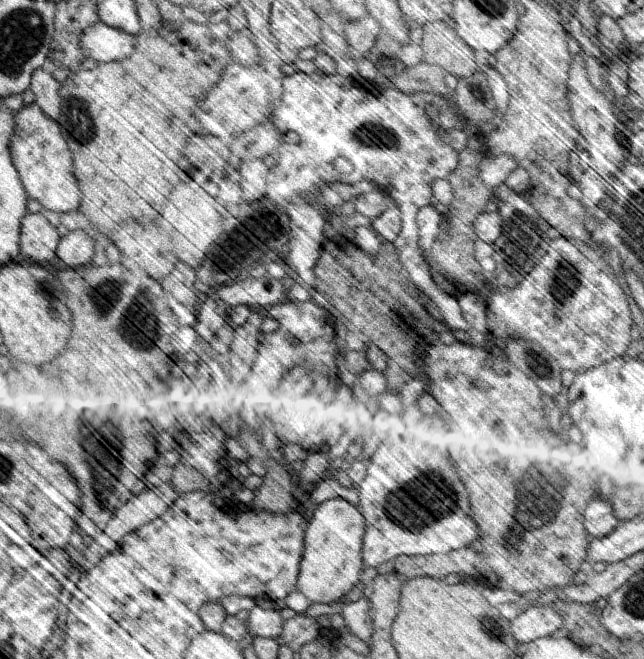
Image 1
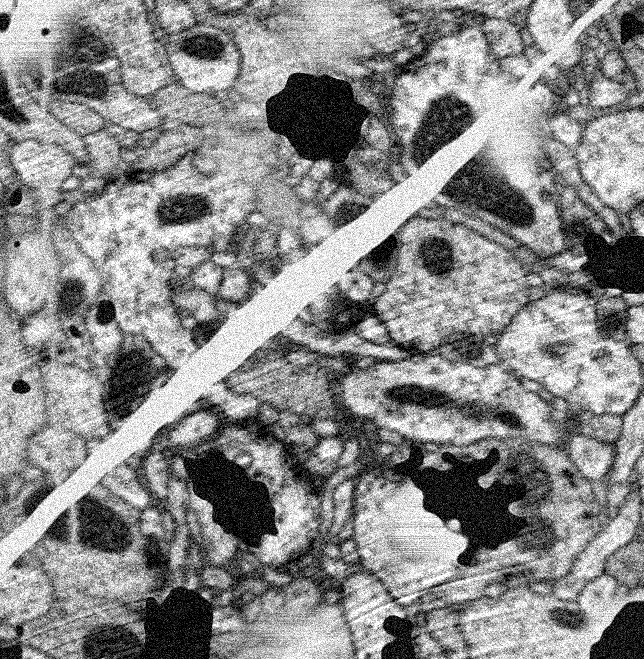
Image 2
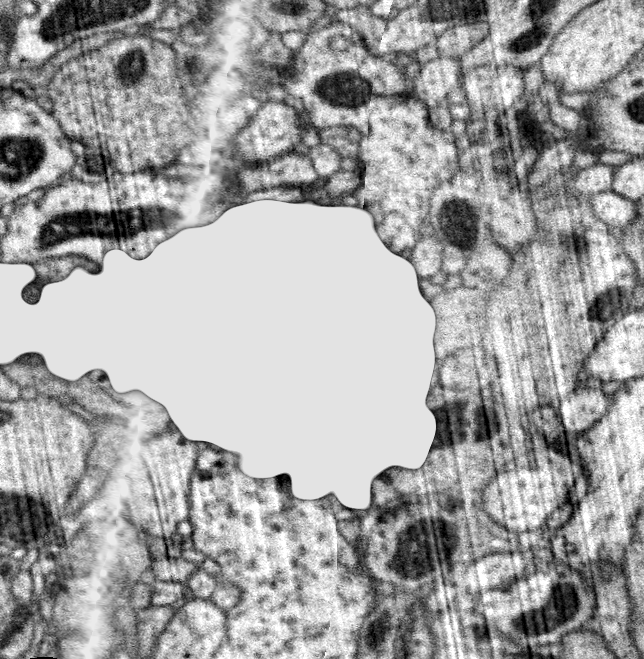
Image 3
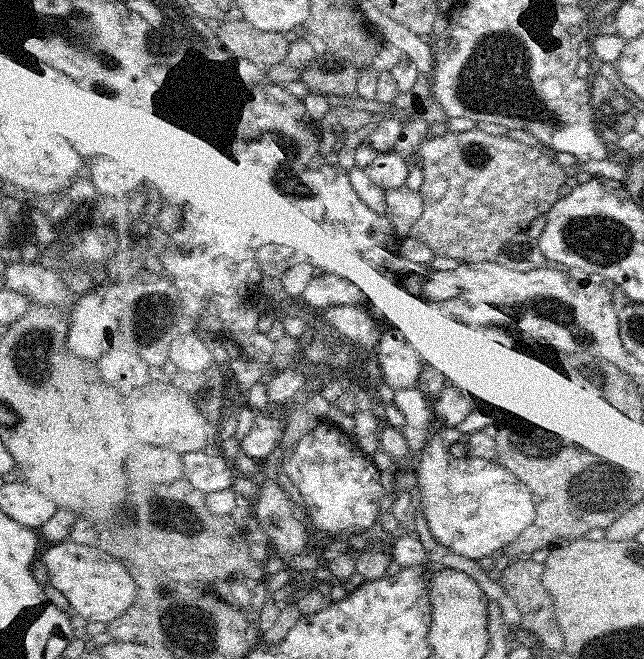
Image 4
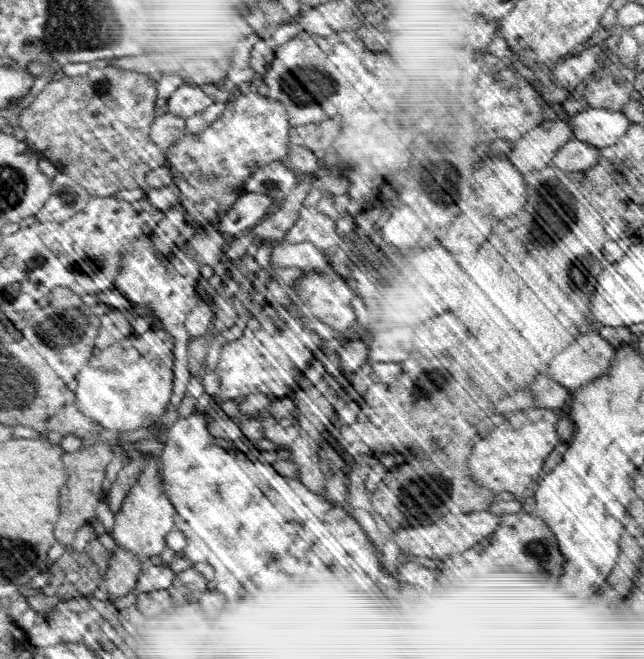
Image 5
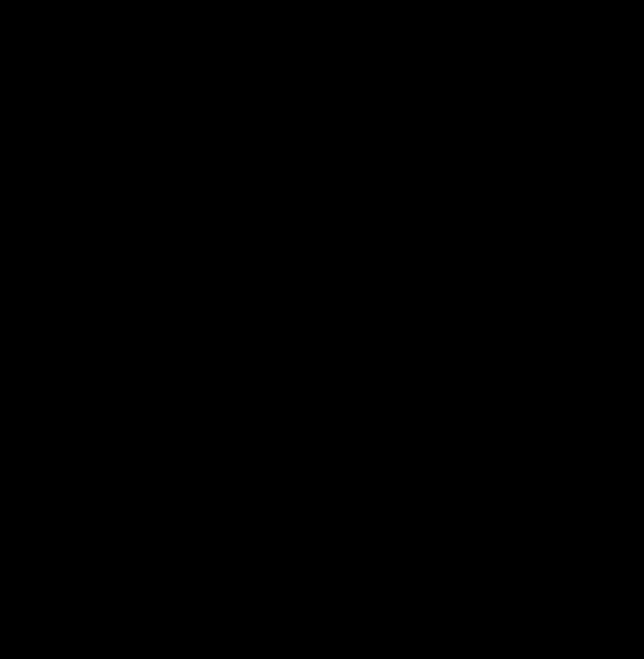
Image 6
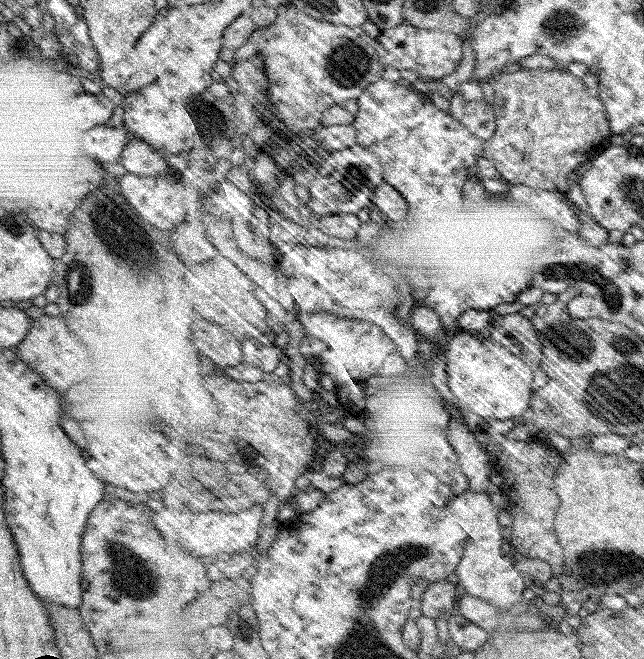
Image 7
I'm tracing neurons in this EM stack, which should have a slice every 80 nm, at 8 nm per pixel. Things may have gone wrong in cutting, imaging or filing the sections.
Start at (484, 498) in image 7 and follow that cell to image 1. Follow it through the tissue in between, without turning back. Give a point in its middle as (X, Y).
(333, 562)

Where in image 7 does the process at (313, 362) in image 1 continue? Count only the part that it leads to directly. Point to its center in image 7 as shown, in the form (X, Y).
(345, 351)

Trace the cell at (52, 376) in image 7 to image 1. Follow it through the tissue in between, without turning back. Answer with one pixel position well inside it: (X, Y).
(38, 240)

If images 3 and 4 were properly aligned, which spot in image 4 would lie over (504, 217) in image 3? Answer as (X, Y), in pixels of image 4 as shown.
(104, 313)

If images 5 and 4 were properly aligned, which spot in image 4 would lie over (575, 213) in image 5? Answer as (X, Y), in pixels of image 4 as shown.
(14, 365)

